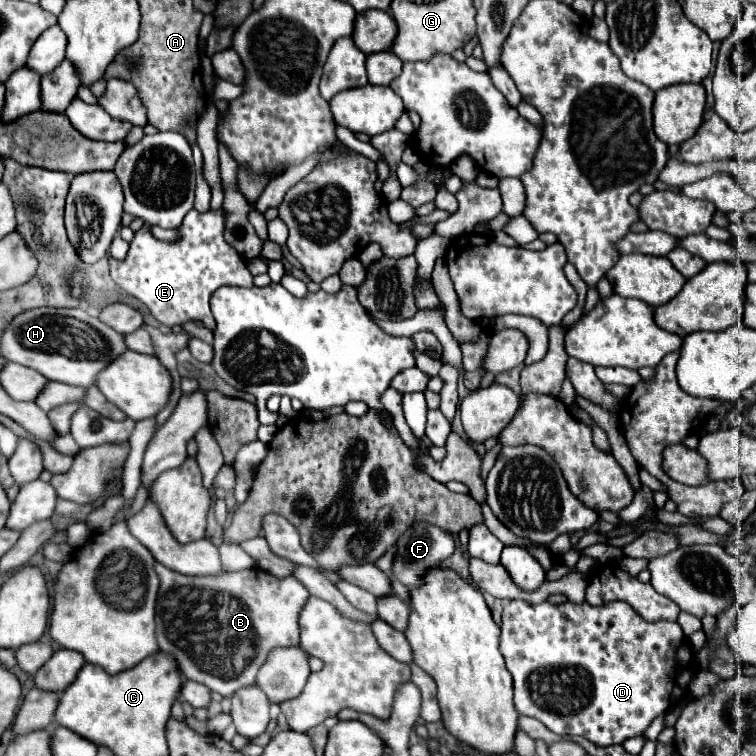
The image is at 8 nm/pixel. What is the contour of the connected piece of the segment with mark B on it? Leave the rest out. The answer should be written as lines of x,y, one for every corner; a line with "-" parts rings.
154,562
160,578
156,600
156,640
160,650
172,654
186,680
196,680
212,692
232,696
236,690
252,686
258,668
264,664
268,652
276,646
296,646
300,640
298,618
308,602
310,592
294,576
276,578
262,568
242,570
220,576
184,576
160,562

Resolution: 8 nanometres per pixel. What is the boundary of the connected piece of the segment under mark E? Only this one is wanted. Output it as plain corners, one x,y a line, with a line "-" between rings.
190,210
180,226
180,234
182,238
174,244
160,242
152,236
150,226
144,224
134,232
126,260
110,260
110,274
124,292
146,304
152,316
164,326
194,320
212,330
216,322
208,306
208,296
220,286
254,286
254,276
248,272
244,258
224,242
222,210
206,214

